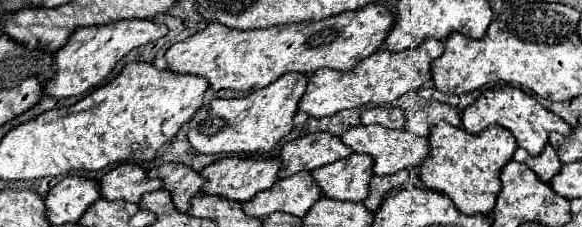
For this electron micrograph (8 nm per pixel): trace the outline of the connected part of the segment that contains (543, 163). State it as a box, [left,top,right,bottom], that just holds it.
[512,144,562,184]

